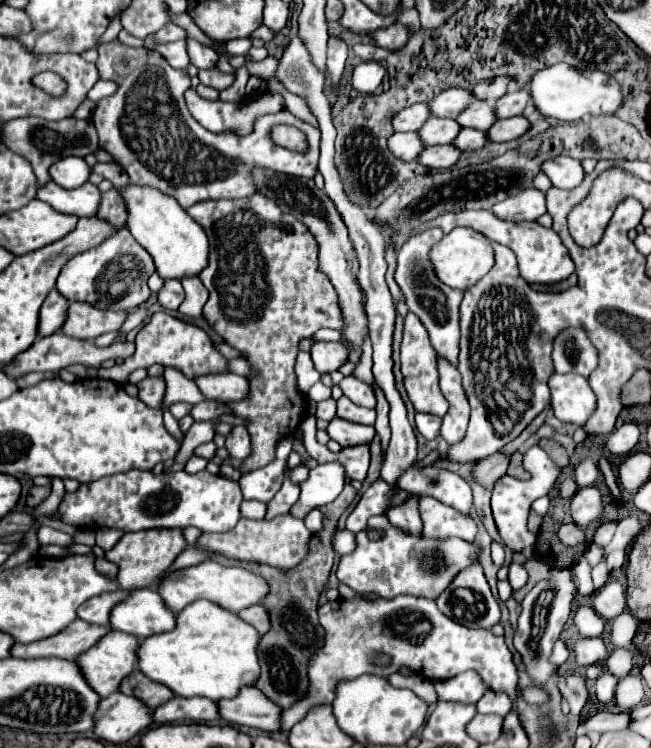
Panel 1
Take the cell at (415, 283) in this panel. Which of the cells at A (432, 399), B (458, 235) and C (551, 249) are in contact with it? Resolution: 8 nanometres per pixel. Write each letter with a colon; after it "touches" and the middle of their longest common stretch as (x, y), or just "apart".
A: touches (426, 330)
B: touches (434, 269)
C: touches (430, 228)

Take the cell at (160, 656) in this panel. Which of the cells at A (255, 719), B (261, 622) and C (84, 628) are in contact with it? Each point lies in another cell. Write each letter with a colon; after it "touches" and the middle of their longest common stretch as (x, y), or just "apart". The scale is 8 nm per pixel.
A: touches (237, 693)
B: touches (248, 622)
C: apart

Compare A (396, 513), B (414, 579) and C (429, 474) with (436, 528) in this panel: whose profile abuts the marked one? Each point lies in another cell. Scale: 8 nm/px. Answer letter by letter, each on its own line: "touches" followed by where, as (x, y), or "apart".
A: touches (419, 514)
B: touches (446, 537)
C: touches (447, 504)

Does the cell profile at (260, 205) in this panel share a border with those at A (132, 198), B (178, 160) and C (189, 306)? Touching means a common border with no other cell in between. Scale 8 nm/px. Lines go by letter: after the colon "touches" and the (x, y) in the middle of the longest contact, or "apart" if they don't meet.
A: touches (206, 236)
B: touches (220, 198)
C: touches (206, 290)

